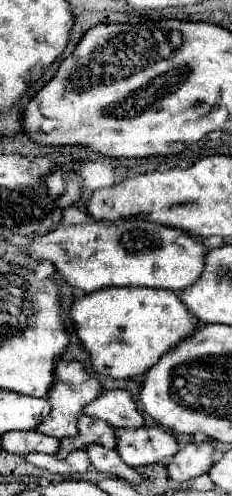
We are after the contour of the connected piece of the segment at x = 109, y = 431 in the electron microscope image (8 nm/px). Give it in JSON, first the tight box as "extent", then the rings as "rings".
{"extent":[58,416,116,458],"rings":[[[82,416],[78,420],[78,436],[74,438],[62,438],[60,440],[60,450],[58,450],[58,458],[66,458],[70,452],[86,448],[90,444],[102,444],[106,448],[116,448],[116,440],[114,440],[114,428],[98,418],[92,416]]]}

